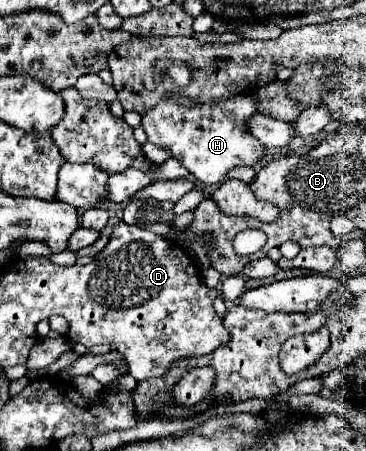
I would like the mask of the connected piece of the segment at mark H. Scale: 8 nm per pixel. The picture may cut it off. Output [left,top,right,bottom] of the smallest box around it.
[142,94,266,186]

